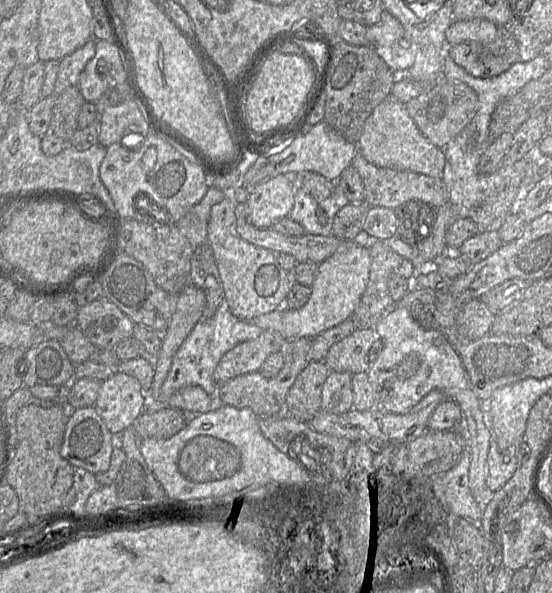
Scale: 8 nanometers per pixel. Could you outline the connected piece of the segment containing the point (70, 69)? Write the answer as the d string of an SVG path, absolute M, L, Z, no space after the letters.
M91 38L81 48L60 60L59 70L54 85L54 95L62 93L66 88L78 86L80 73L91 60L96 51L96 39Z

